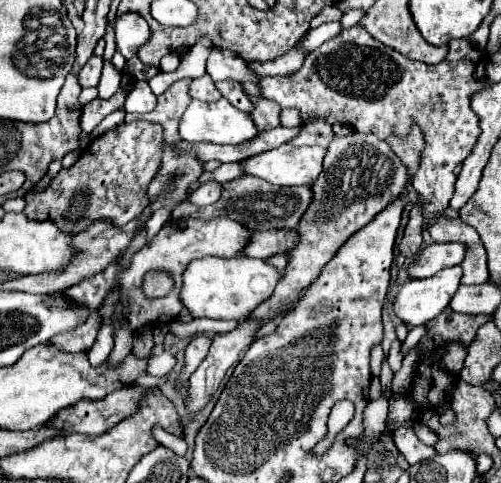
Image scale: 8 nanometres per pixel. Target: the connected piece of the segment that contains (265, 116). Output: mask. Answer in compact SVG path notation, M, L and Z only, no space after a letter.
M257 98L253 100L255 104L255 110L251 114L253 122L257 124L257 128L261 132L265 130L271 130L271 128L277 128L281 122L279 122L279 114L281 114L281 108L273 102L273 100L267 100L267 98Z

